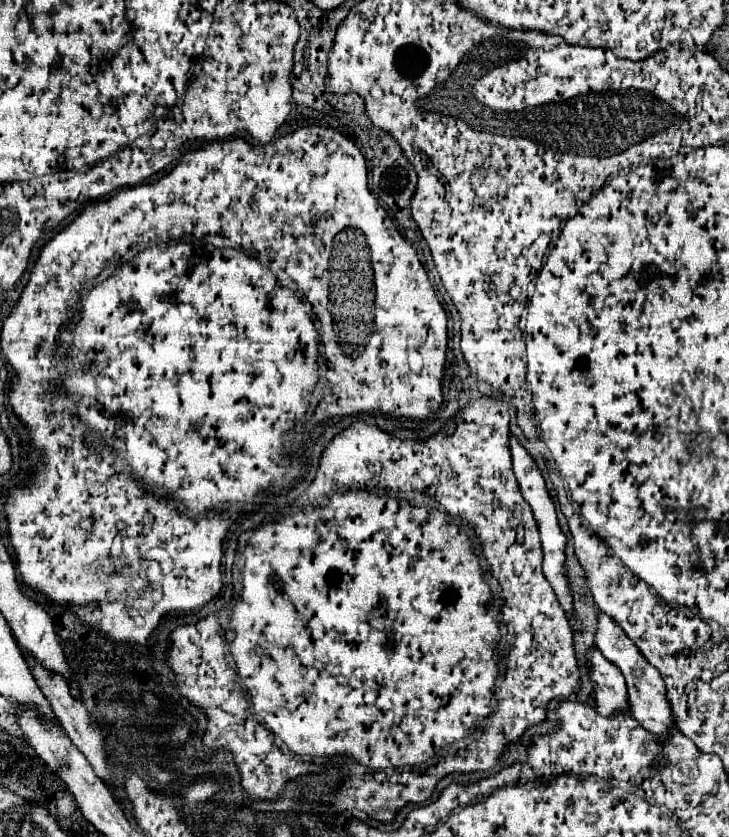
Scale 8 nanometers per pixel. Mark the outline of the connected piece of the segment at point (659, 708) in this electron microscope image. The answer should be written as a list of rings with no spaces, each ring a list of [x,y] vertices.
[[[599,613],[599,629],[597,629],[597,637],[595,637],[597,649],[601,651],[601,655],[611,661],[613,665],[619,667],[619,671],[623,673],[625,681],[627,681],[627,691],[629,691],[629,709],[631,715],[641,723],[643,729],[647,729],[649,733],[653,733],[657,737],[657,741],[665,741],[669,737],[669,731],[675,729],[675,721],[673,721],[673,711],[671,705],[667,701],[667,693],[665,693],[665,683],[659,677],[659,671],[647,663],[647,659],[639,653],[639,649],[635,647],[633,641],[627,641],[623,629],[611,621],[611,617]]]

